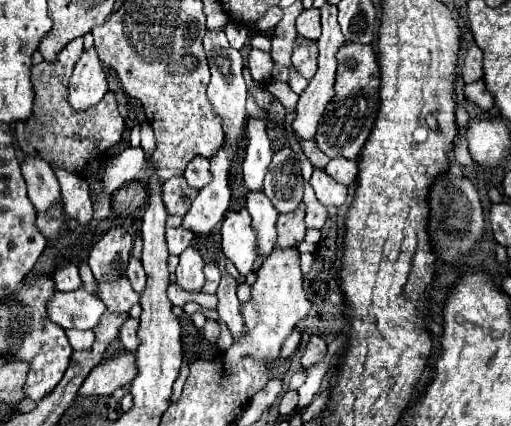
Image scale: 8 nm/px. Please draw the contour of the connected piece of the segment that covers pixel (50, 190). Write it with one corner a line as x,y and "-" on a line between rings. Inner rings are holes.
25,156
21,162
21,172
27,182
27,192
37,208
37,212
45,212
53,202
61,198
59,182
47,160
39,156

